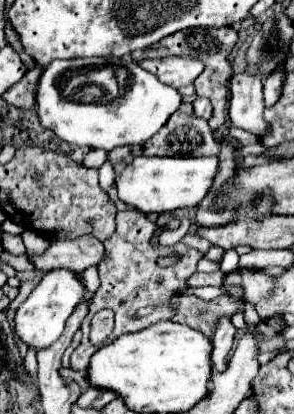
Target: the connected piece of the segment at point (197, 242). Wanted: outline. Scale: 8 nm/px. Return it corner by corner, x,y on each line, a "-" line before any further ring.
190,230
190,232
184,236
184,244
186,244
186,246
190,246
190,248
200,250
202,254
206,254
206,250
212,246
208,240
204,240
202,236
198,236
194,230

